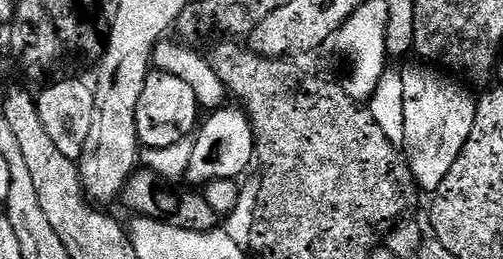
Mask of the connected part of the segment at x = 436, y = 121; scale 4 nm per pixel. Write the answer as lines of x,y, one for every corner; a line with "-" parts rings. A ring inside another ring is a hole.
434,66
405,69
404,82
404,159
410,165
415,185
426,194
432,194
448,178
452,162
460,158
468,134
472,134
472,122
476,122
478,100
466,88
457,84
453,75

